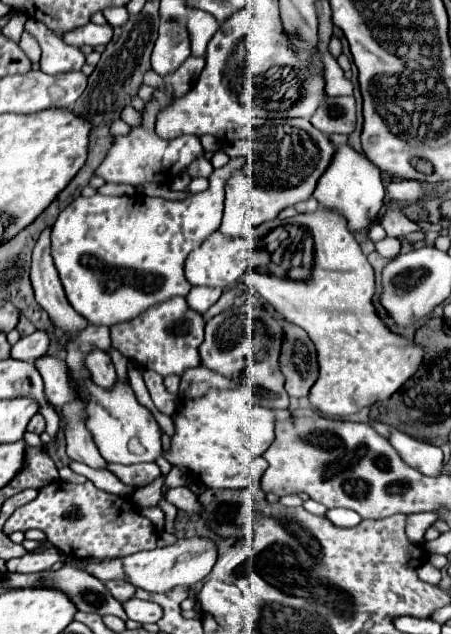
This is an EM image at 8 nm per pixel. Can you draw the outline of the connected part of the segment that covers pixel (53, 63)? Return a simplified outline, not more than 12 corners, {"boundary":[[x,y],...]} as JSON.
{"boundary":[[29,19],[25,29],[39,41],[41,71],[79,71],[85,55],[49,27]]}

